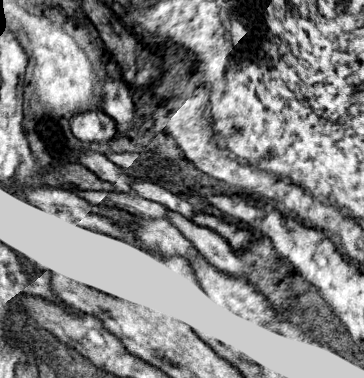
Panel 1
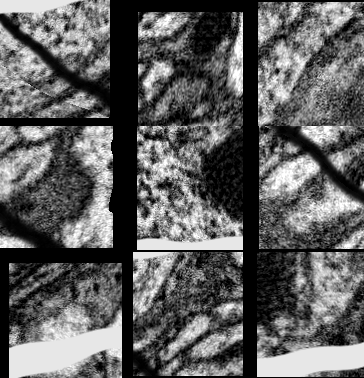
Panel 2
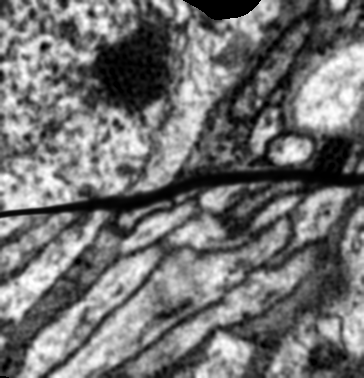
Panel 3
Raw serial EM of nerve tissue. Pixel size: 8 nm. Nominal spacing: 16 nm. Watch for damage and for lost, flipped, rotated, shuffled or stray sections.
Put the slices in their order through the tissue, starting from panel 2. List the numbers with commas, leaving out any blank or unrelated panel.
2, 1, 3

